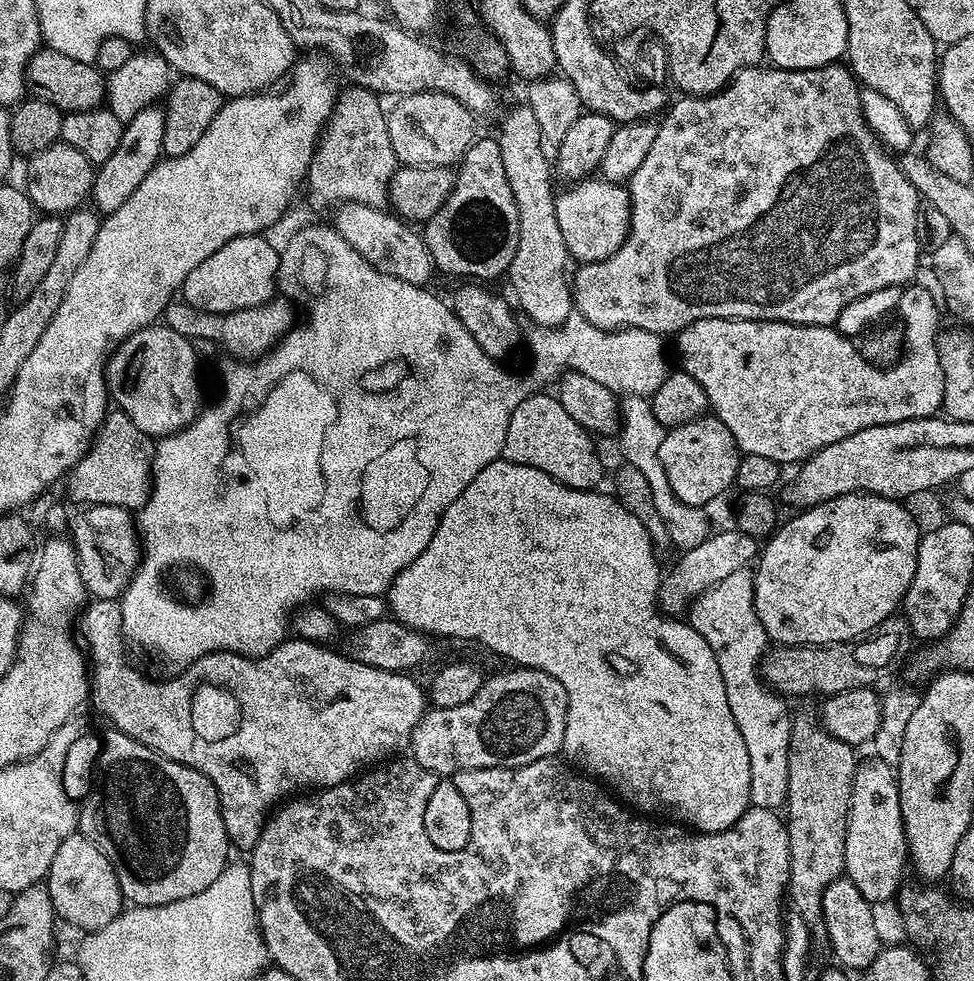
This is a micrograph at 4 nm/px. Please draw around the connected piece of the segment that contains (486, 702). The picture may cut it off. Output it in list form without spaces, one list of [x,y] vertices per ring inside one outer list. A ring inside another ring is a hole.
[[[512,666],[509,669],[509,672],[500,672],[497,676],[489,675],[478,694],[474,694],[470,702],[462,702],[462,706],[429,707],[412,731],[411,759],[435,772],[437,777],[452,778],[457,772],[471,768],[517,768],[555,757],[564,747],[568,713],[568,695],[562,682],[537,668]]]

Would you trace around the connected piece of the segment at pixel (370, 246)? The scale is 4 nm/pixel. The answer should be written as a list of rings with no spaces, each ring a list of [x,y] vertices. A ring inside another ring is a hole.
[[[341,203],[335,209],[336,221],[334,227],[370,266],[374,266],[382,274],[390,274],[390,278],[402,278],[402,282],[431,285],[432,275],[437,275],[438,269],[428,249],[423,235],[416,232],[411,223],[405,222],[399,215],[384,208],[371,208],[365,204]]]

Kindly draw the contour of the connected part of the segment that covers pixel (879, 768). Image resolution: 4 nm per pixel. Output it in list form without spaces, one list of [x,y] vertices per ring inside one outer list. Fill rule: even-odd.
[[[877,758],[861,759],[850,790],[844,876],[858,886],[858,894],[862,894],[869,904],[879,906],[883,900],[891,901],[899,892],[905,879],[904,864],[906,868],[909,860],[897,769]]]

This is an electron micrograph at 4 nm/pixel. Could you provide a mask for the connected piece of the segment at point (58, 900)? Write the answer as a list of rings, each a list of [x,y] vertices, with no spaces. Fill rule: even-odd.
[[[79,830],[70,833],[62,846],[58,846],[58,854],[54,854],[54,862],[50,862],[46,887],[55,915],[76,928],[84,928],[85,933],[97,932],[122,911],[114,866],[110,866],[106,854],[102,854],[102,850],[98,850],[98,846],[94,846],[94,842],[90,842],[90,838],[83,836]]]

